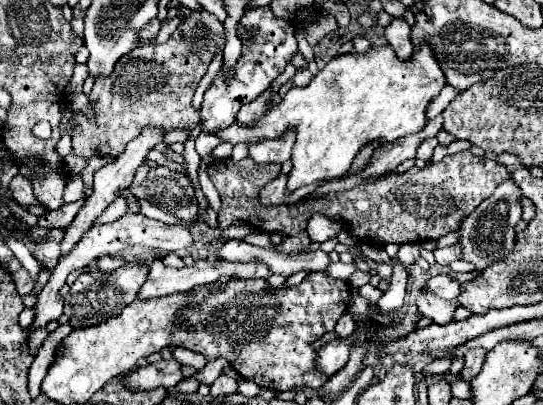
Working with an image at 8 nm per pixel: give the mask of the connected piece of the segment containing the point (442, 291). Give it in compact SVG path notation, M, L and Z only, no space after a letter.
M445 274L429 278L427 284L425 284L425 290L427 292L433 292L435 296L439 296L443 300L455 300L459 296L459 288L461 288L461 284L455 282L455 280L451 280Z

